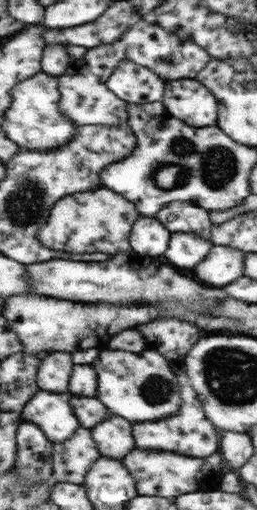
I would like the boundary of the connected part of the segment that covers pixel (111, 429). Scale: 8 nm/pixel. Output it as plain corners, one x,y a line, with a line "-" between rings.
112,411
104,423
94,427
93,436
106,457
122,460
137,447
134,424

